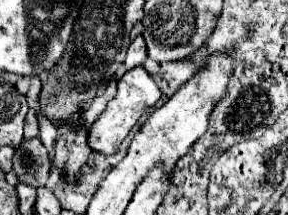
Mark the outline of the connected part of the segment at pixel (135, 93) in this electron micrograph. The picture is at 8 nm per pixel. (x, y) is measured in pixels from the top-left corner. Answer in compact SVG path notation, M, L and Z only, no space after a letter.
M135 67L135 69L127 71L117 81L117 95L113 97L113 101L107 103L107 109L101 113L101 117L89 129L89 139L87 139L89 147L93 151L101 153L101 155L113 155L113 153L117 153L119 145L129 135L129 131L133 129L133 125L139 121L139 117L159 101L159 97L161 97L159 93L161 91L153 83L153 77L143 67Z

